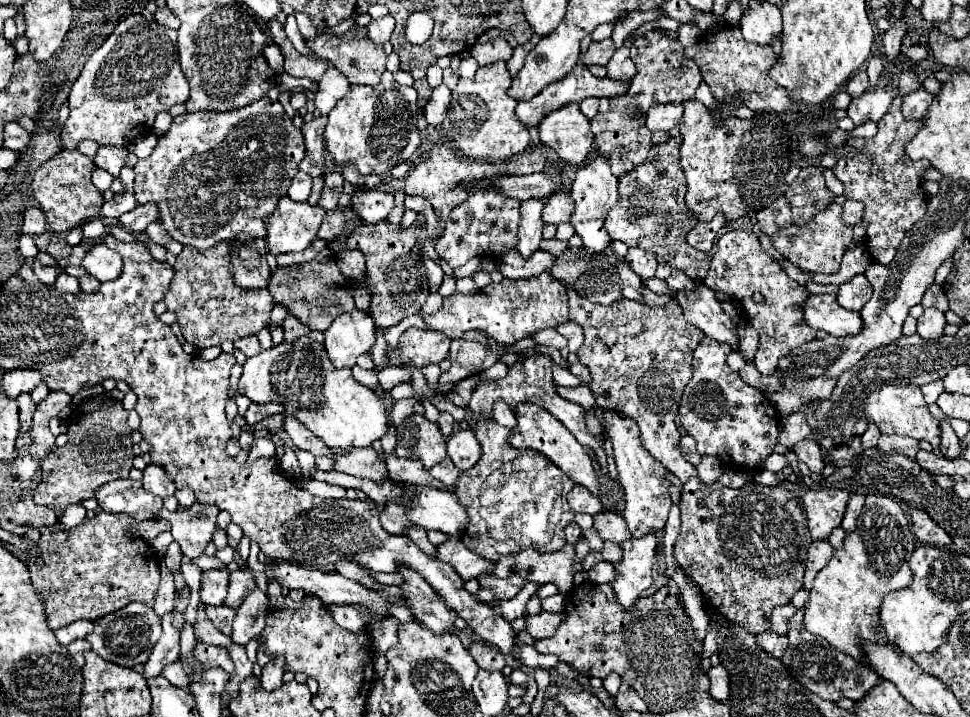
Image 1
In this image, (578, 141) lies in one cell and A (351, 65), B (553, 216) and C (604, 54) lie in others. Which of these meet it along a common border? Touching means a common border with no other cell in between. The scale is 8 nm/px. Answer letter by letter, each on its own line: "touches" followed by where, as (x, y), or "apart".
A: apart
B: apart
C: apart

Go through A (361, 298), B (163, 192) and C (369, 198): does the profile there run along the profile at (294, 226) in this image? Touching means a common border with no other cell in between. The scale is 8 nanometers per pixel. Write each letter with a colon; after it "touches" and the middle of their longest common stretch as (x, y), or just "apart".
A: apart
B: touches (270, 213)
C: apart

